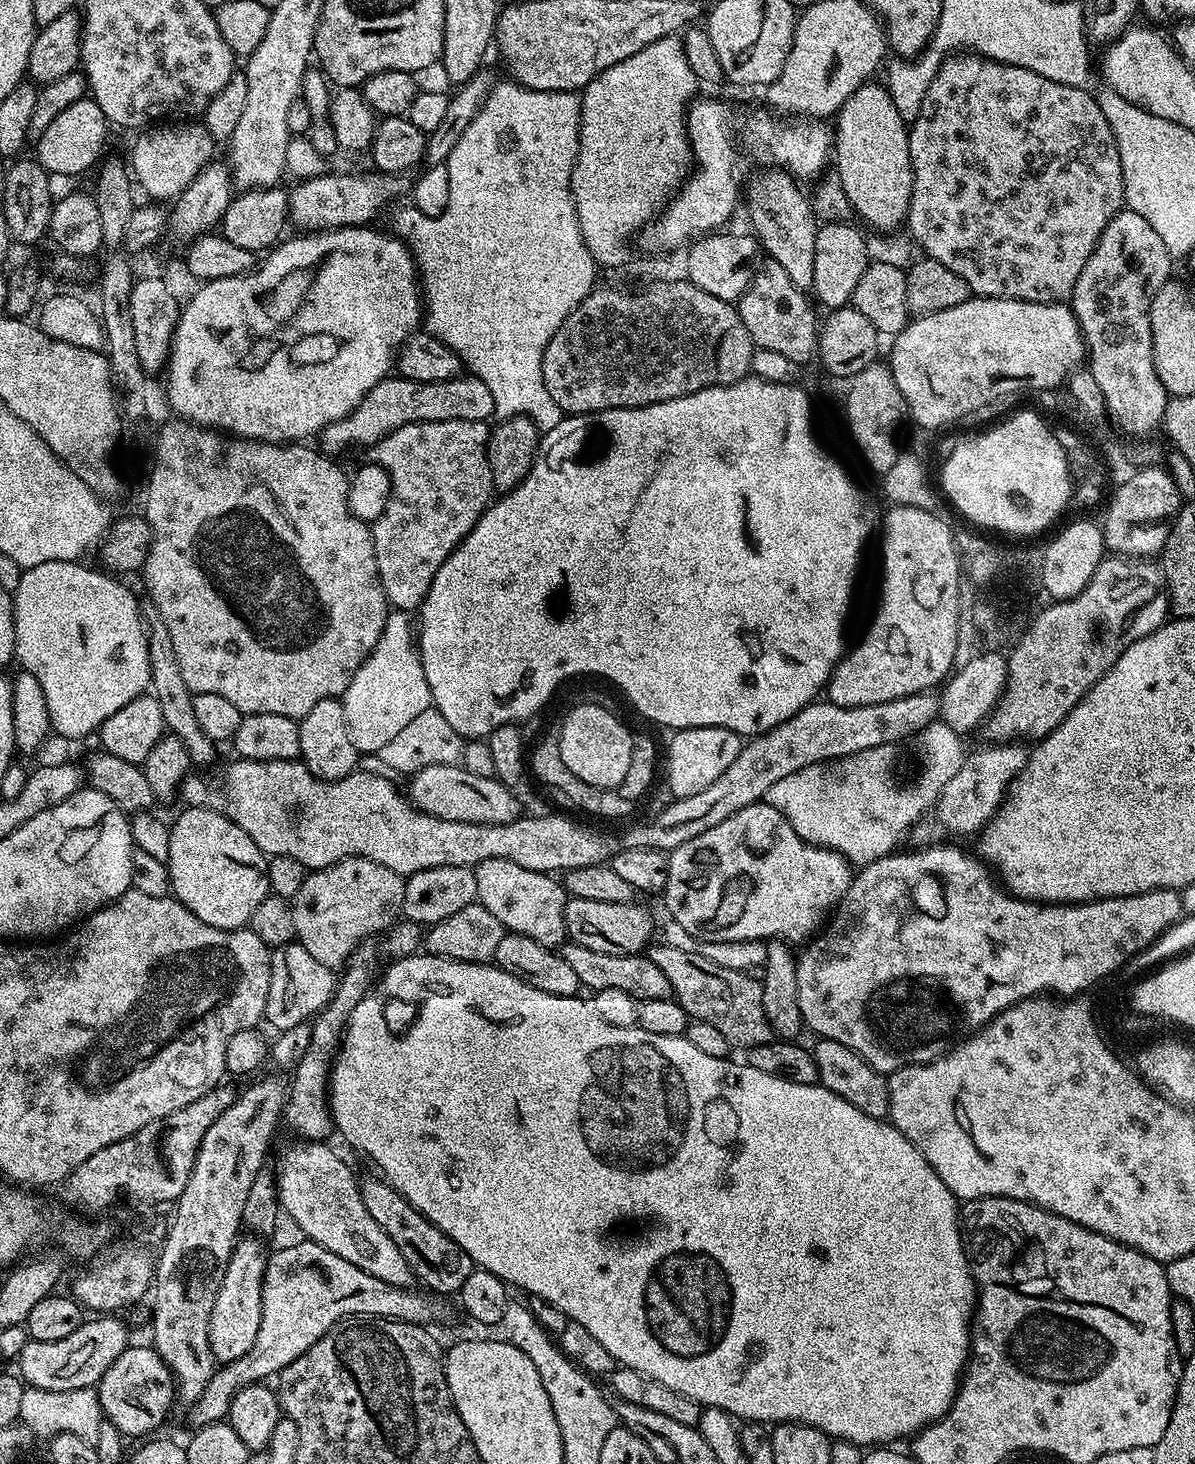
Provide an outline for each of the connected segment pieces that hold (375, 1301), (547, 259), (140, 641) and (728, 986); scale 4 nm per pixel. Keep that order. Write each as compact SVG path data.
M300 1238L297 1244L288 1244L277 1252L273 1251L268 1258L262 1286L262 1322L258 1325L258 1338L254 1338L254 1346L250 1346L250 1350L246 1350L242 1358L217 1367L206 1386L204 1396L195 1405L193 1425L203 1426L223 1421L238 1390L251 1384L271 1381L271 1376L272 1379L279 1377L283 1368L290 1366L294 1358L306 1354L310 1346L314 1346L314 1342L322 1339L342 1319L350 1316L377 1316L387 1320L404 1320L407 1324L433 1326L432 1324L444 1324L451 1318L452 1308L447 1299L436 1294L425 1294L423 1291L412 1291L394 1286L390 1282L382 1282L382 1278L374 1278L374 1274L366 1274L366 1270L354 1266L354 1262L346 1262L346 1258L330 1254L330 1250L307 1238Z
M515 82L507 83L497 83L493 87L488 97L484 99L478 114L470 122L470 126L462 130L462 138L458 138L458 146L450 150L447 163L450 170L450 202L446 210L441 216L429 216L427 220L424 220L426 214L412 216L412 220L416 220L412 228L408 228L408 224L404 224L404 216L400 216L400 228L404 228L404 232L412 232L412 236L408 236L404 243L412 251L412 258L418 269L422 300L426 305L426 331L458 353L461 363L471 372L471 375L486 382L490 395L494 398L497 417L525 416L534 421L541 430L547 430L560 424L562 413L554 398L550 398L550 390L546 390L546 382L542 382L542 354L550 338L554 338L554 330L558 330L558 326L566 322L566 318L598 284L596 280L598 265L582 238L582 230L578 226L576 203L572 197L572 171L580 145L580 96L575 92L543 92L524 88Z
M59 560L25 568L14 593L16 655L20 668L34 674L44 691L48 722L53 733L76 740L97 731L126 702L145 695L151 685L148 631L140 613L141 601L123 584L123 579L107 571L95 572L84 562Z
M653 943L647 949L648 959L666 974L666 982L672 987L671 995L686 1010L692 1020L710 1022L726 1037L733 1049L747 1050L754 1046L768 1044L774 1039L774 1033L762 1006L761 981L756 976L747 976L736 968L727 968L724 964L715 964L707 960L700 952L691 952L688 948L675 948L672 944Z

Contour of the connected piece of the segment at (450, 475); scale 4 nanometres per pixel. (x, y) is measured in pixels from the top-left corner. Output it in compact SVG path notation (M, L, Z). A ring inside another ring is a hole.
M483 420L422 422L402 426L367 449L367 459L382 465L392 479L392 497L371 530L378 574L393 609L419 609L430 590L430 582L434 582L434 574L438 574L438 566L468 537L480 515L487 510L494 496L488 461L489 435L489 425Z

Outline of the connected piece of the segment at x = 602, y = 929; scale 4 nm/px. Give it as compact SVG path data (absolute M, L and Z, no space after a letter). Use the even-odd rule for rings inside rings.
M573 896L564 911L567 939L578 946L586 946L586 950L598 950L602 954L635 956L643 953L653 939L652 916L636 907L635 903L594 902L591 898Z

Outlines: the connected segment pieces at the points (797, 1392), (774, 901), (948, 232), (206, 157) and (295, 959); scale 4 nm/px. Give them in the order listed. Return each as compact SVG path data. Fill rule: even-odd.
M413 954L413 955L407 955L407 956L402 956L402 957L399 957L399 959L397 959L397 960L396 960L396 961L395 961L395 962L394 962L394 963L397 963L397 964L392 964L392 965L390 965L390 966L389 966L389 968L388 968L388 973L386 973L386 974L385 974L385 976L384 976L384 992L385 992L385 994L384 994L384 996L385 996L385 997L388 997L388 998L389 998L389 997L396 997L396 998L398 998L398 999L401 999L401 1000L402 1000L402 1002L406 1002L406 1003L408 1003L408 1004L410 1004L410 1005L411 1005L411 1006L415 1006L415 1009L416 1009L416 1018L415 1018L415 1020L414 1020L414 1021L413 1021L413 1023L412 1023L412 1024L411 1024L411 1025L410 1025L410 1026L409 1026L409 1028L408 1028L408 1029L406 1029L406 1030L405 1030L405 1031L404 1031L404 1032L403 1032L403 1033L402 1033L402 1034L401 1034L401 1035L396 1035L396 1034L395 1034L395 1033L393 1033L393 1032L392 1032L392 1031L391 1031L391 1030L390 1030L390 1027L388 1027L388 1025L387 1025L387 1024L386 1024L386 1019L385 1019L385 1015L384 1015L384 1013L383 1013L383 1008L384 1008L384 1003L385 1003L385 1001L386 1001L386 1000L385 1000L385 997L384 997L384 996L382 996L382 997L380 997L380 996L375 996L375 994L369 994L369 995L366 995L366 996L364 996L364 997L363 997L363 998L362 998L362 1002L358 1002L358 1006L354 1006L354 1014L350 1014L350 1022L349 1022L349 1023L348 1023L348 1024L345 1024L345 1026L344 1026L344 1038L343 1038L343 1040L341 1040L341 1041L340 1041L340 1051L339 1051L339 1052L337 1052L337 1053L336 1053L336 1055L335 1055L335 1057L334 1057L334 1059L333 1059L333 1062L332 1062L332 1070L331 1070L331 1073L330 1073L330 1079L329 1079L329 1081L328 1081L328 1099L329 1099L329 1101L330 1101L330 1107L331 1107L331 1110L332 1110L332 1122L333 1122L333 1125L334 1125L334 1128L335 1128L335 1131L336 1131L336 1132L337 1132L337 1133L338 1133L338 1132L339 1132L339 1131L340 1131L340 1132L341 1132L341 1134L342 1134L342 1135L344 1135L344 1140L345 1140L345 1142L346 1142L346 1143L348 1143L348 1144L349 1144L349 1146L350 1146L350 1147L352 1147L352 1148L353 1148L353 1150L354 1150L354 1151L356 1151L356 1152L361 1152L361 1154L362 1154L362 1155L364 1155L364 1156L368 1156L368 1160L369 1160L369 1162L370 1162L370 1163L372 1163L372 1164L373 1164L373 1166L374 1166L374 1167L376 1167L376 1168L377 1168L377 1170L378 1170L378 1171L380 1171L380 1172L381 1172L381 1173L380 1173L380 1172L377 1172L377 1173L379 1173L379 1175L380 1175L380 1176L381 1176L381 1177L382 1177L382 1179L383 1179L383 1181L384 1181L384 1183L386 1183L386 1184L388 1184L388 1185L390 1185L390 1186L391 1186L391 1187L392 1187L392 1189L394 1189L394 1190L395 1190L395 1191L396 1191L396 1192L397 1192L397 1193L398 1193L398 1194L402 1194L402 1198L403 1198L403 1199L404 1199L404 1200L408 1200L408 1201L409 1201L409 1202L410 1202L410 1206L414 1206L414 1210L418 1210L418 1211L419 1211L419 1212L421 1212L421 1214L423 1214L423 1216L424 1216L424 1217L425 1217L425 1218L426 1218L426 1219L428 1219L428 1220L429 1220L429 1221L430 1221L430 1222L434 1222L434 1226L438 1226L438 1230L442 1230L442 1231L443 1231L443 1232L444 1232L444 1233L446 1233L446 1235L448 1235L448 1236L449 1236L449 1237L450 1237L450 1238L454 1238L454 1242L458 1242L458 1246L462 1246L462 1250L466 1250L466 1254L470 1254L470 1258L471 1258L471 1259L472 1259L472 1262L473 1262L473 1265L476 1265L476 1266L479 1266L479 1267L482 1267L482 1268L485 1268L485 1269L486 1269L486 1270L490 1270L490 1271L491 1271L491 1272L492 1272L492 1273L494 1273L494 1275L496 1275L496 1276L501 1276L501 1277L502 1277L502 1279L503 1279L503 1280L504 1280L504 1283L505 1283L505 1284L507 1284L507 1285L509 1285L509 1286L515 1286L515 1284L517 1284L517 1286L518 1286L518 1287L520 1287L520 1288L525 1288L525 1290L526 1290L526 1291L528 1291L528 1294L531 1294L531 1295L532 1295L532 1296L541 1296L541 1297L542 1297L542 1298L546 1298L546 1302L554 1302L554 1306L558 1306L558 1307L559 1307L559 1308L560 1308L560 1309L561 1309L561 1310L563 1310L563 1311L564 1311L564 1313L565 1313L565 1314L566 1314L566 1315L568 1315L568 1319L569 1319L569 1320L573 1320L573 1321L574 1321L574 1322L578 1322L578 1323L579 1323L579 1324L581 1324L581 1326L586 1326L586 1330L590 1330L590 1334L594 1334L594 1338L598 1338L598 1342L602 1342L602 1346L606 1346L606 1350L610 1350L610 1354L614 1354L614 1358L615 1358L615 1359L616 1359L616 1363L617 1363L617 1365L620 1365L620 1366L623 1366L623 1367L626 1367L626 1368L633 1368L633 1369L634 1369L634 1370L638 1370L638 1371L639 1371L639 1372L641 1372L641 1373L642 1373L642 1374L646 1374L646 1375L647 1375L647 1376L649 1376L649 1377L650 1377L650 1378L654 1378L654 1379L655 1379L655 1380L657 1380L657 1381L658 1381L658 1382L662 1382L662 1386L670 1386L670 1390L678 1390L678 1394L686 1394L686 1398L690 1398L690 1399L691 1399L691 1400L694 1400L694 1401L696 1401L696 1403L697 1403L697 1404L699 1404L699 1405L701 1405L701 1406L703 1406L703 1407L704 1407L704 1408L721 1408L721 1409L722 1409L722 1410L723 1410L723 1411L726 1411L726 1412L728 1412L728 1413L729 1413L729 1415L730 1415L730 1416L731 1416L731 1417L733 1417L733 1418L735 1418L735 1419L736 1419L736 1420L737 1420L737 1421L740 1421L740 1422L755 1422L755 1423L758 1423L758 1424L766 1424L766 1425L769 1425L769 1426L775 1426L775 1425L778 1425L778 1424L809 1424L809 1425L810 1425L810 1426L814 1426L814 1427L815 1427L815 1428L817 1428L817 1429L818 1429L818 1430L822 1430L822 1431L823 1431L823 1432L824 1432L824 1433L825 1433L825 1434L827 1434L827 1436L828 1436L828 1437L830 1437L830 1438L831 1438L831 1439L832 1439L832 1440L833 1440L833 1441L837 1441L837 1440L845 1440L845 1441L846 1441L846 1442L850 1442L850 1443L851 1443L851 1444L858 1444L858 1445L861 1445L861 1446L888 1446L888 1445L891 1445L891 1444L892 1444L892 1443L893 1443L893 1442L896 1442L896 1441L892 1441L892 1440L900 1440L900 1439L902 1439L902 1438L903 1438L903 1436L905 1436L905 1438L908 1438L908 1437L911 1437L911 1436L912 1436L912 1435L913 1435L913 1434L915 1434L915 1433L917 1433L917 1432L919 1432L919 1431L920 1431L920 1429L922 1429L922 1428L924 1428L924 1427L926 1427L926 1426L927 1426L927 1424L931 1424L931 1423L932 1423L932 1421L934 1421L934 1420L940 1420L940 1419L941 1419L941 1418L943 1418L943 1417L944 1417L944 1415L946 1415L946 1414L947 1414L947 1412L948 1412L948 1408L949 1408L949 1407L950 1407L950 1405L952 1405L952 1400L953 1400L953 1399L954 1399L954 1398L955 1398L955 1396L956 1396L956 1390L957 1390L957 1388L959 1388L959 1386L960 1386L960 1382L961 1382L961 1379L962 1379L962 1373L963 1373L963 1370L964 1370L964 1366L965 1366L965 1364L967 1364L967 1362L968 1362L968 1350L969 1350L969 1347L970 1347L970 1325L971 1325L971 1322L972 1322L972 1317L973 1317L973 1315L974 1315L974 1309L975 1309L975 1306L976 1306L976 1297L977 1297L977 1295L978 1295L978 1293L977 1293L977 1290L976 1290L976 1281L975 1281L975 1280L973 1280L973 1279L972 1279L972 1270L971 1270L971 1267L970 1267L970 1261L969 1261L969 1259L968 1259L968 1257L967 1257L967 1256L965 1256L965 1254L964 1254L964 1243L963 1243L963 1242L962 1242L962 1238L961 1238L961 1237L960 1237L960 1204L959 1204L959 1203L958 1203L958 1201L957 1201L957 1198L956 1198L956 1196L955 1196L955 1194L954 1194L954 1193L953 1193L953 1192L951 1192L951 1191L950 1191L950 1189L949 1189L949 1188L948 1188L948 1187L947 1187L947 1186L946 1186L946 1182L942 1182L942 1178L938 1178L938 1174L934 1174L934 1170L933 1170L933 1169L932 1169L932 1167L931 1167L931 1166L930 1166L930 1162L926 1162L926 1158L922 1158L922 1154L921 1154L921 1153L920 1153L920 1151L919 1151L919 1150L917 1150L917 1149L916 1149L916 1147L915 1147L915 1146L914 1146L914 1145L912 1145L912 1144L911 1144L911 1143L910 1143L910 1142L909 1142L909 1141L908 1141L908 1140L907 1140L907 1138L906 1138L906 1137L905 1137L905 1136L904 1136L904 1135L903 1135L903 1134L901 1134L901 1132L900 1132L900 1131L898 1131L898 1130L897 1130L897 1129L896 1129L896 1127L895 1127L895 1126L894 1126L894 1125L893 1125L893 1124L892 1124L892 1123L891 1123L891 1122L889 1122L889 1121L888 1121L888 1120L887 1120L887 1119L882 1119L882 1120L879 1120L879 1119L878 1119L878 1118L870 1118L870 1114L862 1114L862 1110L858 1110L858 1106L850 1106L850 1102L846 1102L846 1098L838 1098L838 1094L834 1094L834 1093L833 1093L833 1092L831 1092L831 1091L830 1091L830 1090L826 1090L826 1089L825 1089L825 1088L824 1088L824 1085L823 1085L823 1084L821 1084L821 1083L819 1083L819 1082L817 1082L817 1083L815 1083L815 1084L799 1084L799 1083L798 1083L798 1082L790 1082L790 1081L789 1081L789 1080L787 1080L787 1079L786 1079L786 1078L782 1078L782 1077L781 1077L781 1076L775 1076L775 1075L774 1075L774 1074L766 1074L766 1070L754 1070L754 1066L750 1066L750 1065L749 1065L749 1064L748 1064L748 1063L747 1063L747 1062L740 1062L740 1064L735 1064L735 1062L734 1062L734 1061L732 1061L732 1058L725 1058L725 1059L723 1059L723 1060L719 1060L719 1059L718 1059L718 1058L710 1058L710 1057L708 1057L708 1056L707 1056L707 1055L706 1055L706 1054L705 1054L705 1052L702 1052L702 1051L699 1051L699 1050L697 1050L697 1049L696 1049L696 1048L695 1048L695 1046L690 1046L690 1042L689 1042L689 1041L688 1041L688 1040L687 1040L687 1038L686 1038L686 1037L685 1037L685 1036L667 1036L667 1035L666 1035L666 1034L650 1034L650 1033L649 1033L649 1032L647 1032L647 1031L646 1031L646 1030L642 1030L642 1029L641 1029L641 1028L640 1028L640 1027L639 1027L639 1026L631 1026L631 1027L632 1027L632 1028L623 1028L623 1026L622 1026L622 1025L620 1025L620 1024L611 1024L611 1022L610 1022L610 1021L608 1021L608 1020L603 1020L603 1018L602 1018L602 1017L600 1017L600 1016L599 1016L599 1014L598 1014L598 1013L596 1013L596 1012L595 1012L595 1010L594 1010L594 1009L592 1009L592 1008L591 1008L591 1006L590 1006L590 1005L588 1005L588 1004L587 1004L587 1002L586 1002L586 1001L584 1001L584 1000L580 1000L580 999L581 999L581 997L580 997L580 996L579 996L579 995L574 995L574 996L555 996L555 995L554 995L554 994L546 994L546 993L545 993L545 992L543 992L543 991L542 991L542 990L538 990L538 989L537 989L537 988L535 988L535 987L534 987L534 986L530 986L530 985L529 985L529 984L527 984L527 983L526 983L526 982L522 982L522 981L521 981L521 980L519 980L519 979L518 979L518 978L514 978L514 977L513 977L513 976L511 976L511 975L510 975L510 974L506 974L506 973L505 973L505 972L503 972L503 971L502 971L502 969L500 969L500 968L498 968L498 967L495 967L495 966L493 966L493 965L492 965L492 964L491 964L491 963L487 963L487 964L467 964L467 963L466 963L466 962L458 962L458 961L457 961L457 960L447 960L447 959L446 959L446 958L442 958L442 957L441 957L441 956L429 956L429 955L427 955L427 954ZM623 1220L644 1220L644 1229L642 1229L642 1230L641 1230L641 1232L632 1232L632 1233L630 1233L630 1234L629 1234L629 1236L624 1236L624 1237L620 1237L620 1236L615 1236L615 1234L614 1234L614 1233L612 1233L612 1227L614 1227L614 1226L615 1226L615 1224L620 1224L620 1223L622 1223L622 1222L623 1222Z
M767 802L751 804L746 806L746 810L738 810L738 814L730 814L730 818L726 818L726 822L718 822L718 826L710 826L710 830L706 830L706 834L698 834L698 838L690 838L690 842L682 842L682 846L672 849L667 853L667 857L666 886L662 893L662 899L664 899L665 906L668 907L669 914L676 919L676 924L682 931L689 932L690 935L697 936L700 940L721 940L724 944L744 944L747 940L769 942L777 938L787 942L804 939L807 941L829 919L830 913L852 884L854 875L853 865L849 864L848 859L841 852L835 852L829 848L819 848L816 844L807 844L792 829L790 822L786 822L784 815Z
M953 54L944 61L934 82L930 82L930 90L924 91L918 102L920 113L917 114L916 121L911 121L908 130L912 193L906 221L906 229L908 228L909 232L907 235L914 241L915 247L920 247L924 251L921 253L927 259L942 262L942 266L954 270L958 278L966 281L972 296L1010 298L1043 304L1067 301L1074 290L1074 282L1078 282L1078 274L1082 274L1082 266L1086 266L1086 258L1090 258L1102 230L1106 230L1110 221L1125 207L1120 151L1110 130L1110 122L1106 114L1102 114L1095 95L1088 88L1050 82L1050 78L1034 74L1034 70L1010 66L997 60L987 60L985 56L975 54Z
M178 120L166 122L141 131L132 148L129 160L135 181L142 185L154 200L174 200L188 188L190 182L213 159L216 141L202 122ZM163 127L163 128L160 128Z
M300 943L283 944L272 952L270 994L266 998L264 1011L267 1023L272 1023L276 1030L283 1030L311 1021L332 997L336 982L333 969L322 966L322 962L316 961Z

